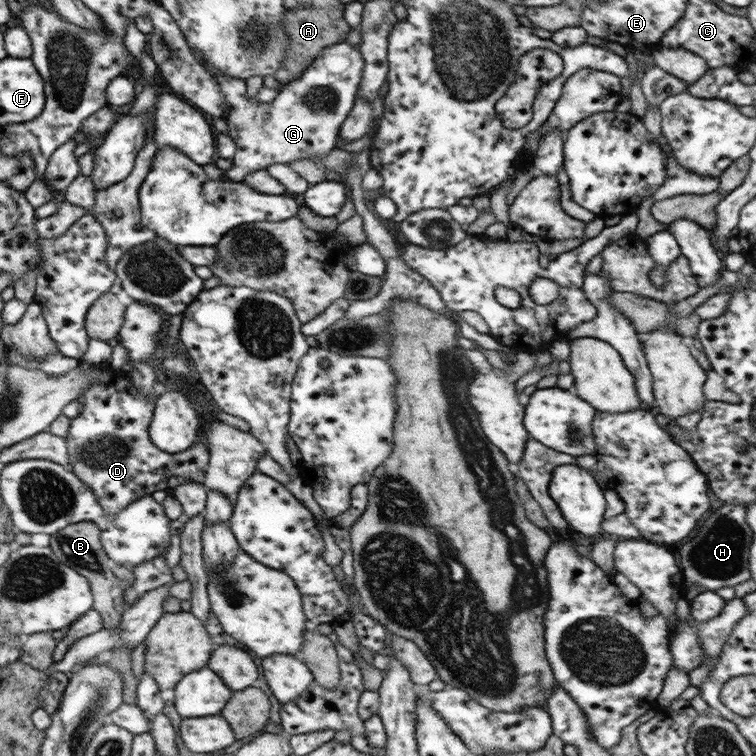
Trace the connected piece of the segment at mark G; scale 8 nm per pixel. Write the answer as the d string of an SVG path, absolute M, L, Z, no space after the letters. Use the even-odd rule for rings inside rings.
M334 43L323 48L320 54L309 64L308 68L292 83L280 84L277 96L270 103L256 103L245 98L245 80L237 79L226 73L214 74L219 84L225 104L229 105L229 116L226 121L228 132L236 143L236 154L233 156L232 168L225 172L226 179L232 182L244 182L250 172L266 170L270 164L287 164L307 156L327 154L336 148L336 139L342 123L347 119L359 94L359 82L364 70L364 59L358 46L348 43Z

